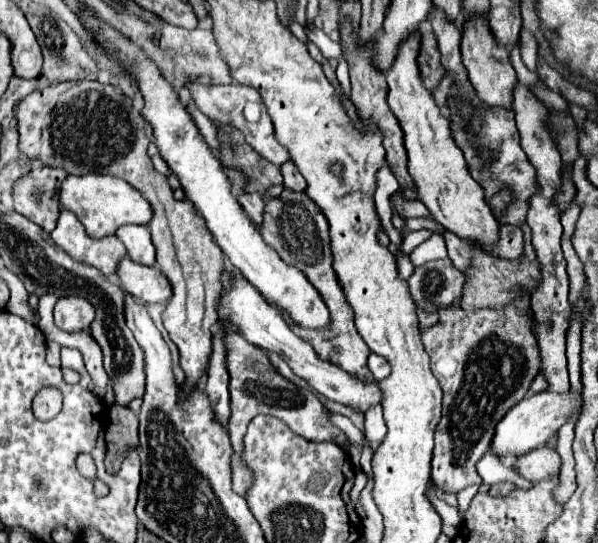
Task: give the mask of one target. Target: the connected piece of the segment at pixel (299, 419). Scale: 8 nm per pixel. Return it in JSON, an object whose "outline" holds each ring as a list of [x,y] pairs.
{"outline":[[[229,322],[227,324],[227,370],[231,376],[231,384],[229,384],[229,392],[231,392],[231,416],[229,416],[229,438],[233,444],[233,490],[237,494],[243,494],[249,486],[251,486],[251,472],[247,472],[247,468],[239,462],[239,454],[243,450],[243,436],[245,436],[245,428],[249,424],[251,418],[255,418],[257,414],[271,414],[281,418],[287,426],[293,428],[295,434],[307,438],[307,440],[333,440],[335,444],[339,444],[341,448],[345,448],[347,444],[347,436],[335,428],[333,424],[329,424],[327,414],[323,404],[319,402],[317,396],[313,396],[313,392],[297,388],[293,382],[285,380],[281,374],[275,372],[275,368],[269,364],[267,356],[255,346],[249,344],[245,338],[235,334],[235,328]]]}

